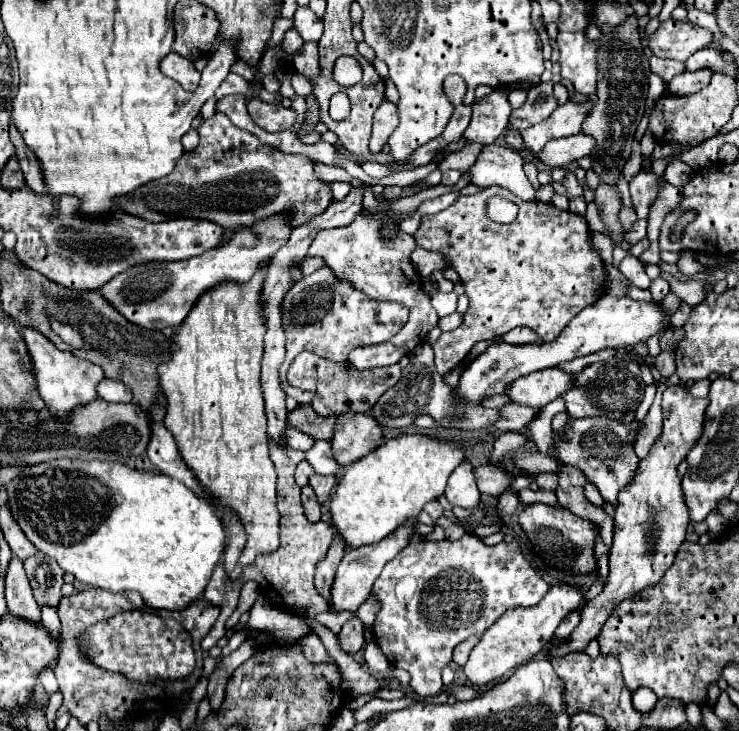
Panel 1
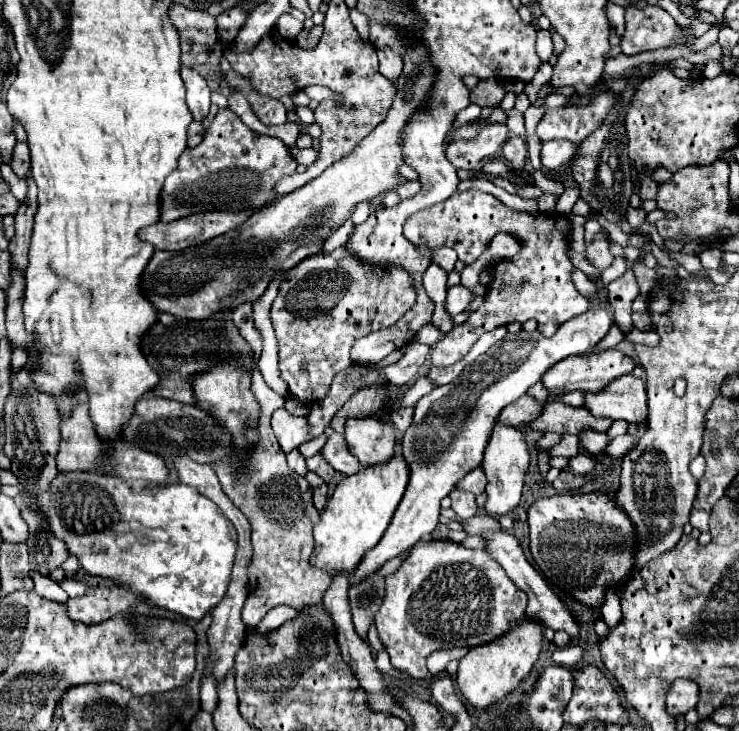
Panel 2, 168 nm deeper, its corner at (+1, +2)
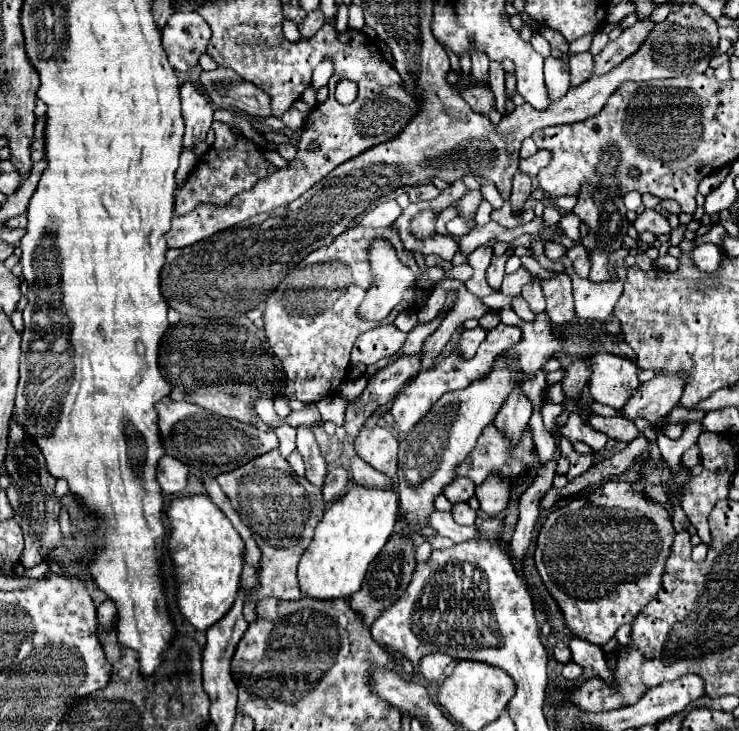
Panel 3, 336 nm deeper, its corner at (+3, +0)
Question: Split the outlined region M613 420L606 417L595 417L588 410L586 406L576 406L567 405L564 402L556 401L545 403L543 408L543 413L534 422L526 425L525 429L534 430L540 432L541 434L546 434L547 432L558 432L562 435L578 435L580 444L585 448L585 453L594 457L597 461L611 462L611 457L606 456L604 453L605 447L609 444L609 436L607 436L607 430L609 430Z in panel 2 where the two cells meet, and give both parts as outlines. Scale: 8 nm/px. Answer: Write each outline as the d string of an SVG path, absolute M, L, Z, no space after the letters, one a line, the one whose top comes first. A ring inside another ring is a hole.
M556 401L545 403L543 413L525 429L541 434L558 432L562 435L579 435L580 431L596 430L606 433L613 420L606 417L595 417L586 406L567 405Z
M596 430L580 431L578 435L580 444L585 448L585 453L594 457L597 461L611 462L611 457L604 453L605 447L609 444L607 433Z

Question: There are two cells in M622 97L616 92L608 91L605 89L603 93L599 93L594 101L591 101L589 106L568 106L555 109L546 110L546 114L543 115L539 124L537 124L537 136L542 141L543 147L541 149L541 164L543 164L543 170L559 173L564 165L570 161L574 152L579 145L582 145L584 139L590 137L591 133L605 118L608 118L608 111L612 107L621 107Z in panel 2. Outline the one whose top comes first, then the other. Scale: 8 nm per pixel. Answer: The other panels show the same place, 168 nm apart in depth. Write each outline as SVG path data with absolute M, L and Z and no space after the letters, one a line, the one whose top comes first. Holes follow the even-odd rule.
M605 89L589 106L566 105L563 108L548 109L536 126L537 136L542 142L564 139L578 147L608 118L608 111L612 107L621 106L622 97Z
M555 139L542 143L540 159L543 170L547 172L559 173L577 150L575 144L564 141L564 139Z

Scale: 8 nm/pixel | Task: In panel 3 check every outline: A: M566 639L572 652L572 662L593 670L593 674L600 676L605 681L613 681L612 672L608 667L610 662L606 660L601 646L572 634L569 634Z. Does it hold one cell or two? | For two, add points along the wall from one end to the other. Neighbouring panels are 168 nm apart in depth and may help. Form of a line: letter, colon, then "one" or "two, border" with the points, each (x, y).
A: one

